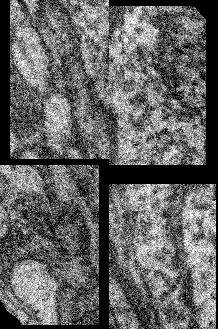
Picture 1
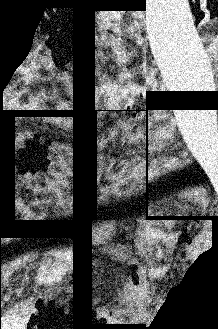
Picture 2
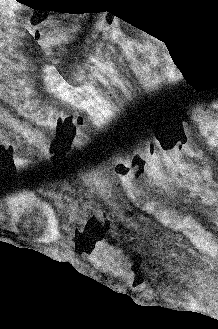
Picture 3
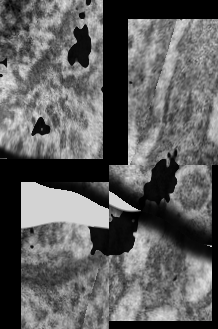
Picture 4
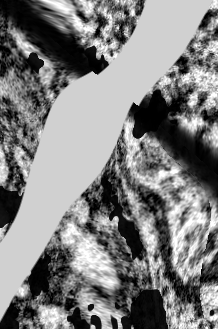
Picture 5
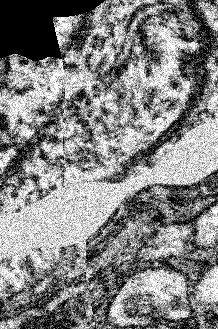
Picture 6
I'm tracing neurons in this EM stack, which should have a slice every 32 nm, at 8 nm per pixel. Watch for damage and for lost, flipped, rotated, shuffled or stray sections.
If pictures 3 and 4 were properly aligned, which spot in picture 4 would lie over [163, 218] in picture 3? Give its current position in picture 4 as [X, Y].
[166, 79]

